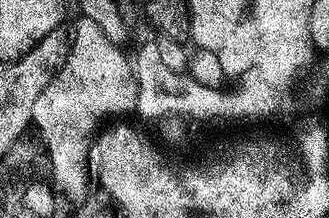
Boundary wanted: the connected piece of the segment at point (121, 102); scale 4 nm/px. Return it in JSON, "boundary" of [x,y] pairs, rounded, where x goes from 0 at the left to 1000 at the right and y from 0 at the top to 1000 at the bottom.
{"boundary":[[[252,73],[234,78],[234,87],[231,156],[225,138],[225,170],[216,179],[210,206],[207,252],[195,280],[195,307],[185,312],[176,335],[170,335],[164,367],[152,367],[152,385],[140,404],[140,422],[128,422],[128,440],[116,440],[116,463],[106,468],[103,514],[97,518],[97,578],[106,583],[106,592],[122,592],[125,624],[119,619],[119,628],[128,638],[131,665],[140,674],[140,702],[152,748],[152,812],[164,839],[167,867],[179,876],[191,904],[198,890],[198,899],[207,904],[219,927],[243,927],[267,890],[267,817],[274,835],[271,688],[283,670],[286,619],[307,592],[307,583],[301,587],[304,555],[310,555],[313,541],[353,541],[362,532],[362,523],[392,518],[398,528],[413,500],[413,445],[419,440],[419,404],[413,394],[413,326],[404,289],[395,280],[392,252],[386,266],[386,257],[365,234],[368,216],[356,206],[356,197],[331,183],[331,174],[322,165],[322,147],[310,147],[310,128],[298,128],[298,110],[286,110],[286,92],[274,92],[271,83]]]}

